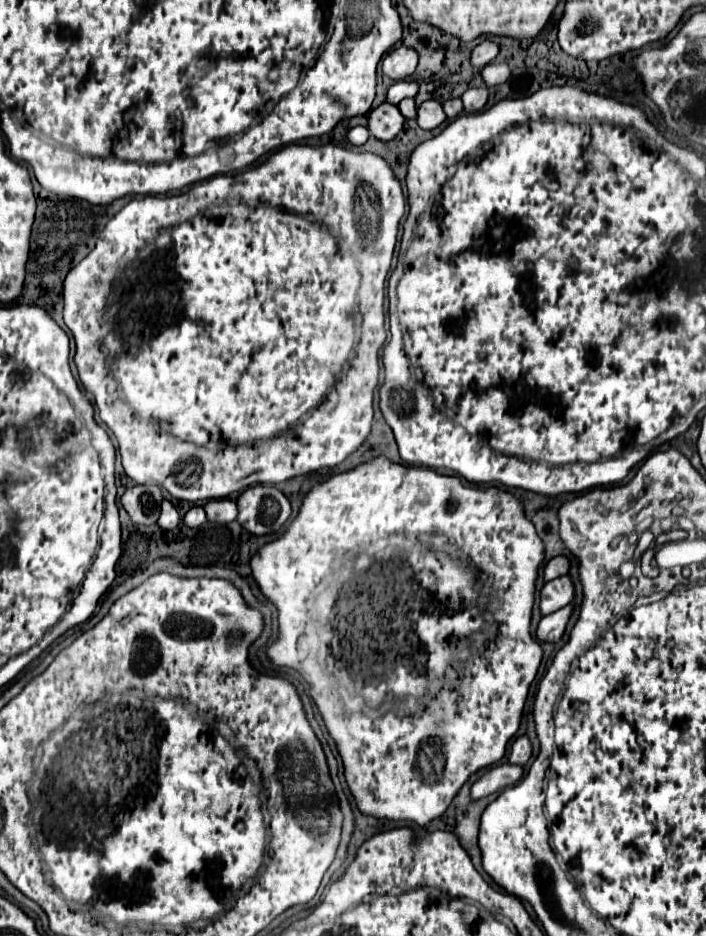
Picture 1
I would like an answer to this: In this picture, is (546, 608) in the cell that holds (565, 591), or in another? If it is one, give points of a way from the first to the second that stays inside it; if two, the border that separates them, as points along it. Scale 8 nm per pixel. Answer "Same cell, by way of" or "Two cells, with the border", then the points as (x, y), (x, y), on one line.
Same cell, by way of (556, 601)

